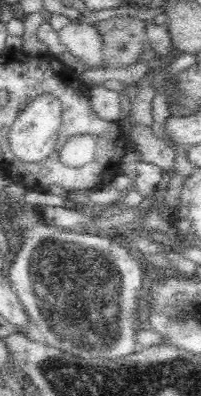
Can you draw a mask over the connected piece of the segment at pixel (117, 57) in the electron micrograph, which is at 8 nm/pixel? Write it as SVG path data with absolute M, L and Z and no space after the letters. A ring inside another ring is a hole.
M112 18L107 22L98 22L95 28L102 35L108 67L119 69L137 63L142 46L148 44L142 20Z

